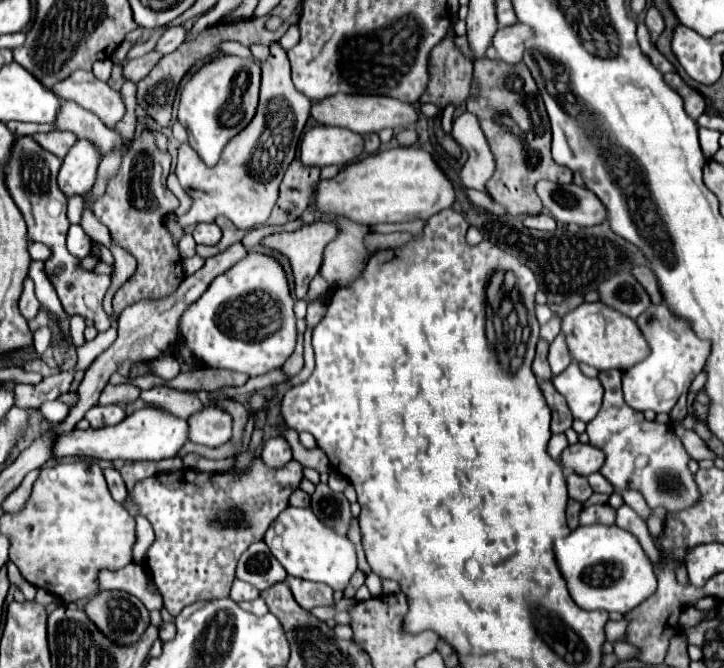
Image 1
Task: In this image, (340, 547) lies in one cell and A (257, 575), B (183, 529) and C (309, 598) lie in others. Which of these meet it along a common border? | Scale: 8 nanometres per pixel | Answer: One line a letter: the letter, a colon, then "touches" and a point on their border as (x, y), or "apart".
A: touches (275, 557)
B: touches (273, 521)
C: touches (312, 581)

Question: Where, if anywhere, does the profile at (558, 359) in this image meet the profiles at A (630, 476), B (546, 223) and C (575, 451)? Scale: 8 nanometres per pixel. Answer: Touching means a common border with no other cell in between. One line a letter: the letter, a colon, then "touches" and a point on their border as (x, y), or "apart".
A: apart
B: apart
C: apart

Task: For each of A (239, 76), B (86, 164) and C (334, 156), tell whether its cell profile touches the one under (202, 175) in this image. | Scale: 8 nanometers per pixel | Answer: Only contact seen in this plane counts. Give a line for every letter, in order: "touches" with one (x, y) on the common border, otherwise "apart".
A: touches (235, 135)
B: apart
C: touches (299, 141)

